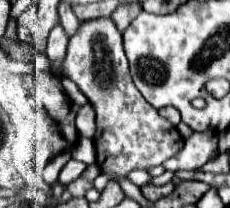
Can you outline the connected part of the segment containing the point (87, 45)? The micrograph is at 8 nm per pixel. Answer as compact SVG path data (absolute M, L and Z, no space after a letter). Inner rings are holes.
M108 17L80 25L78 33L68 43L68 51L58 73L78 85L96 113L96 163L106 173L126 177L132 169L162 165L184 147L184 139L178 129L170 121L162 119L132 83L122 47L122 33Z

